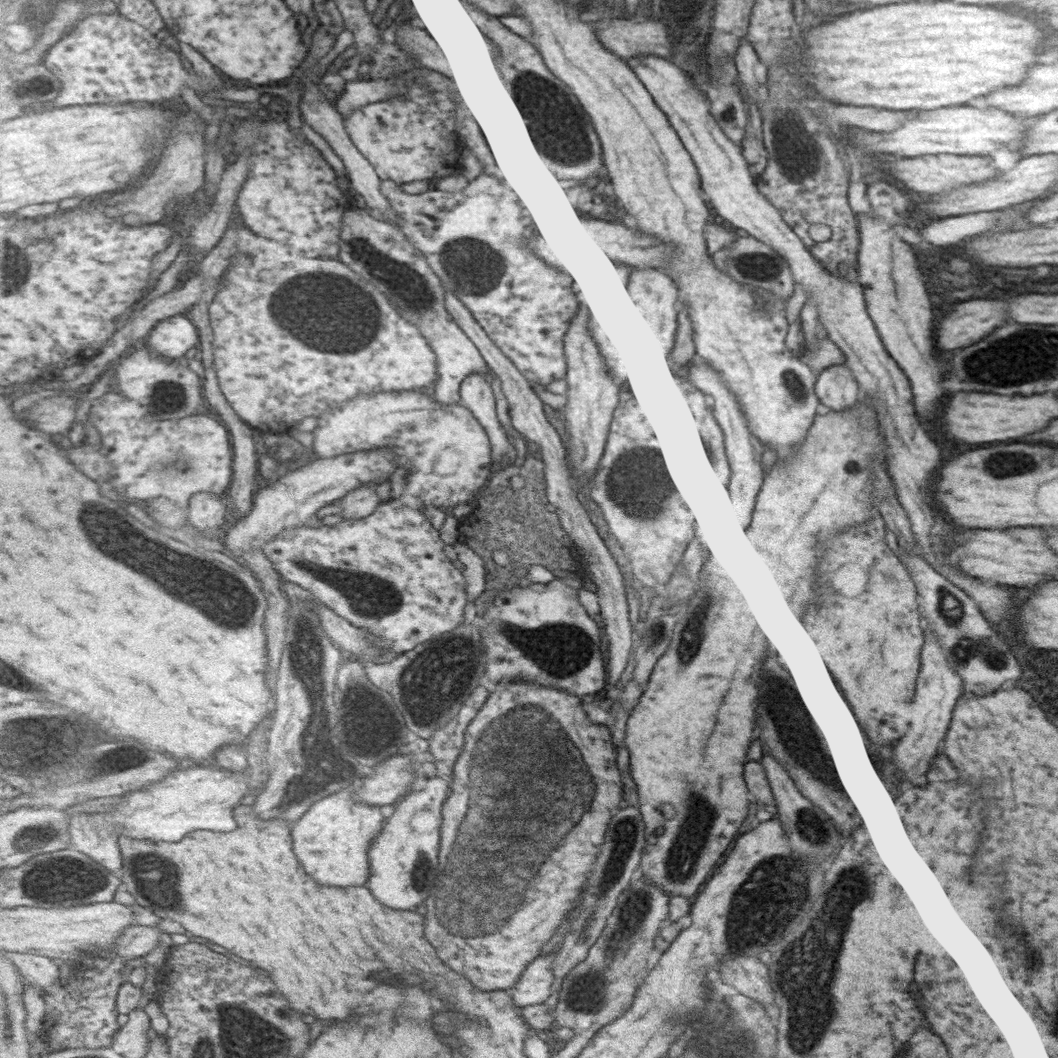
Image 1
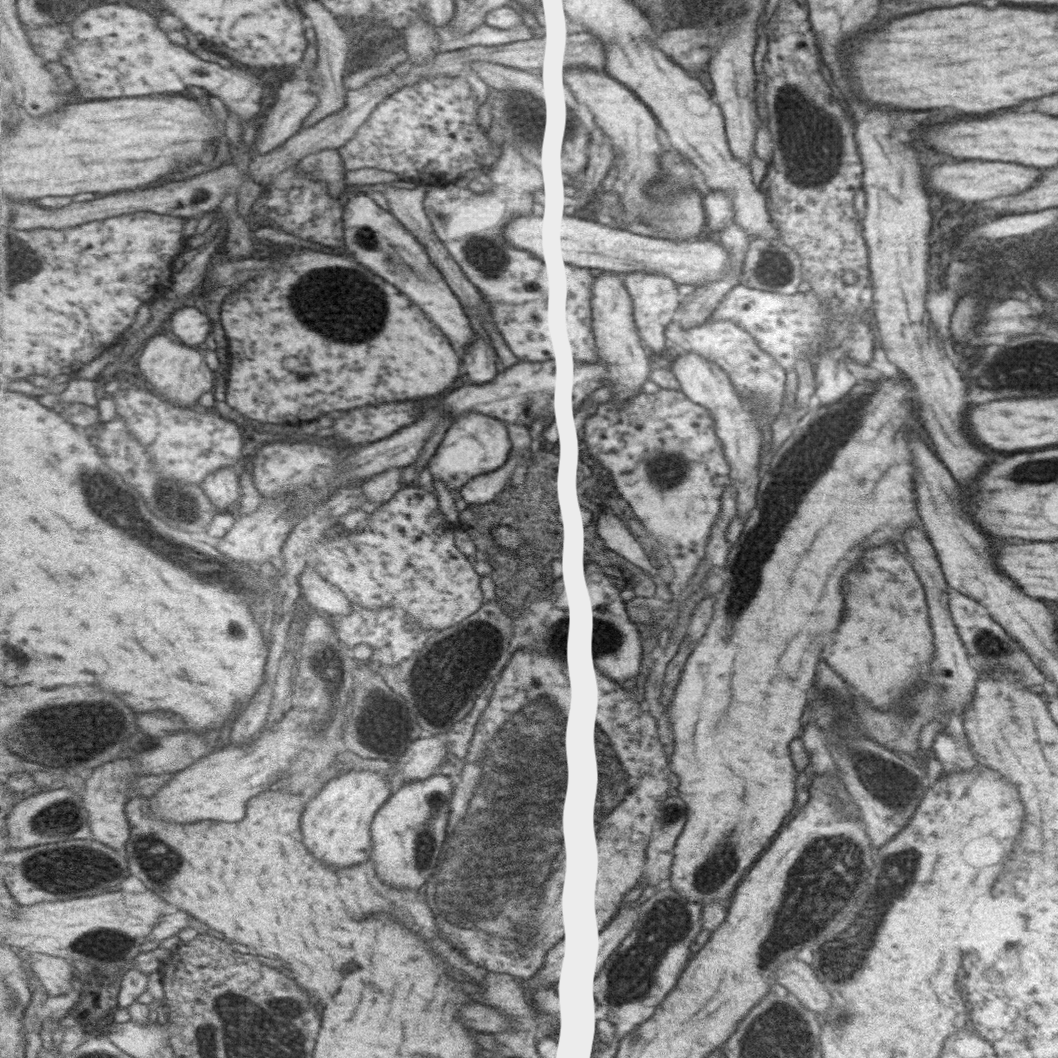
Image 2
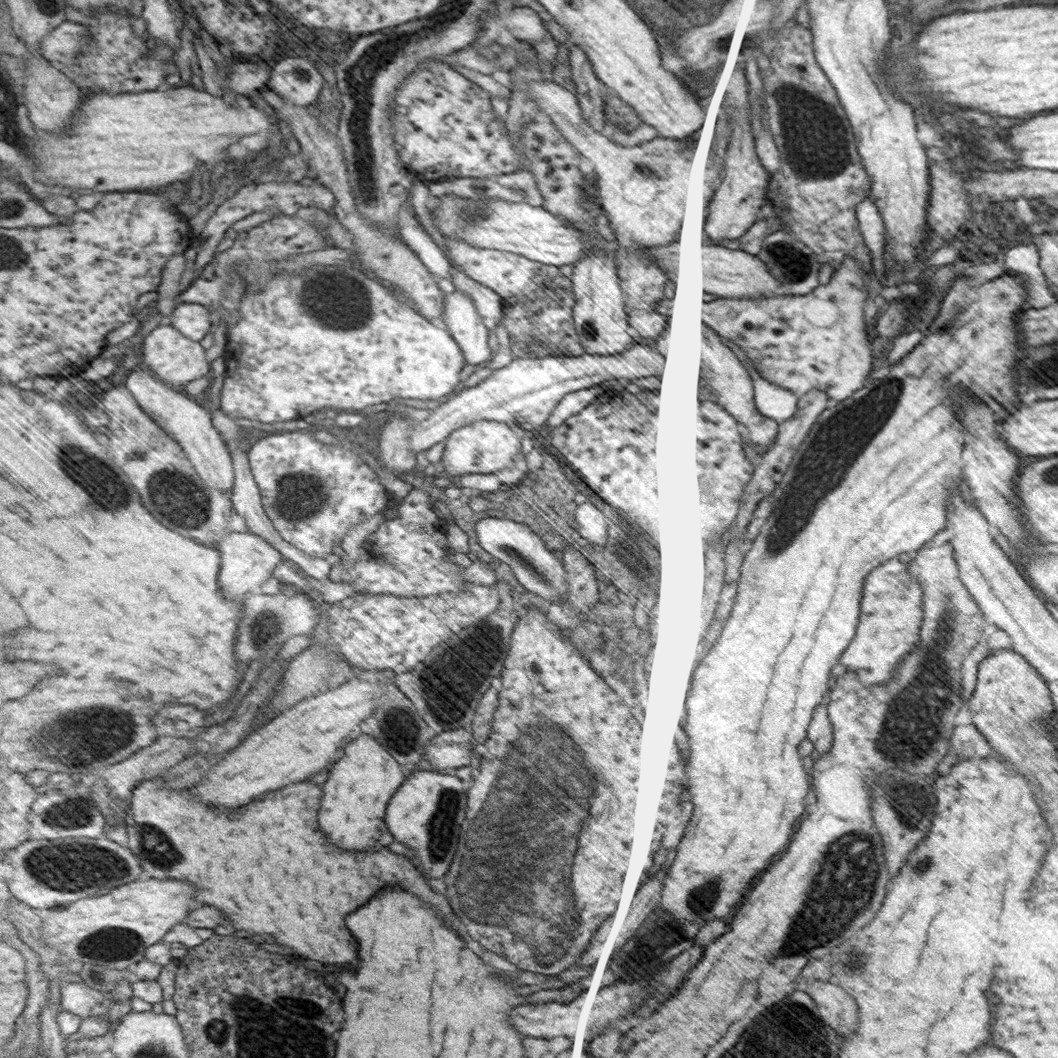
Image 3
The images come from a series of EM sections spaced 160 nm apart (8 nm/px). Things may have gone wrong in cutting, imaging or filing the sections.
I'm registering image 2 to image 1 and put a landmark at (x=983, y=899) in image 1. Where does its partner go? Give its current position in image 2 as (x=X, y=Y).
(x=989, y=906)

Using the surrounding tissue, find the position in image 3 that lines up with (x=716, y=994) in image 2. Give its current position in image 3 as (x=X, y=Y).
(x=709, y=995)

